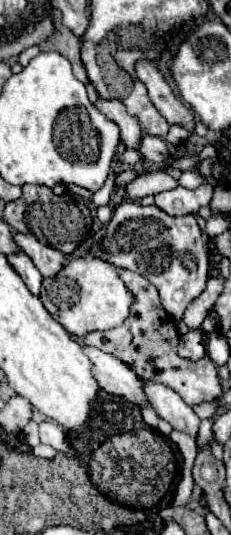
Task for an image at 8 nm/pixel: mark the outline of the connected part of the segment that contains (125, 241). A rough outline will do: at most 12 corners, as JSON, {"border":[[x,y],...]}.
{"border":[[124,202],[88,256],[132,270],[176,322],[206,286],[194,214]]}

